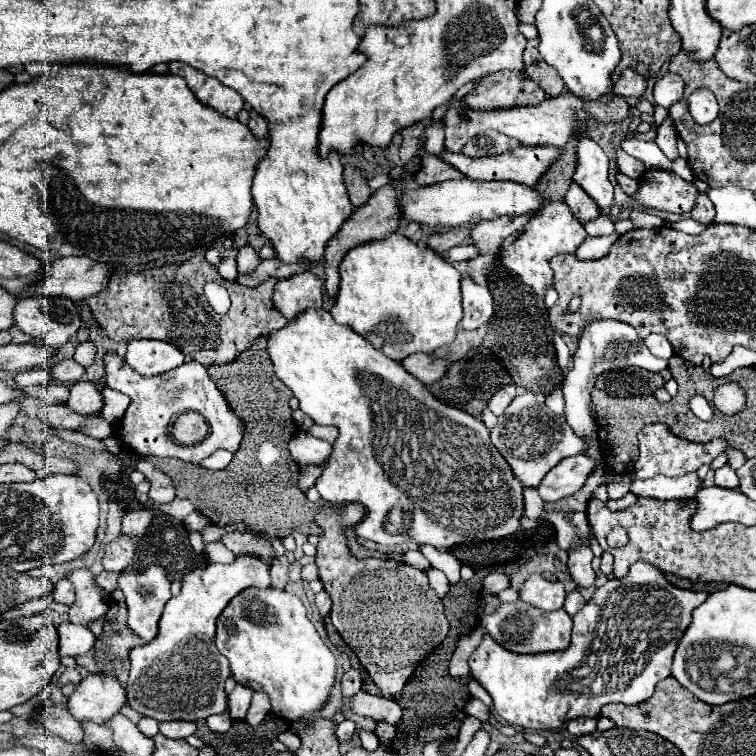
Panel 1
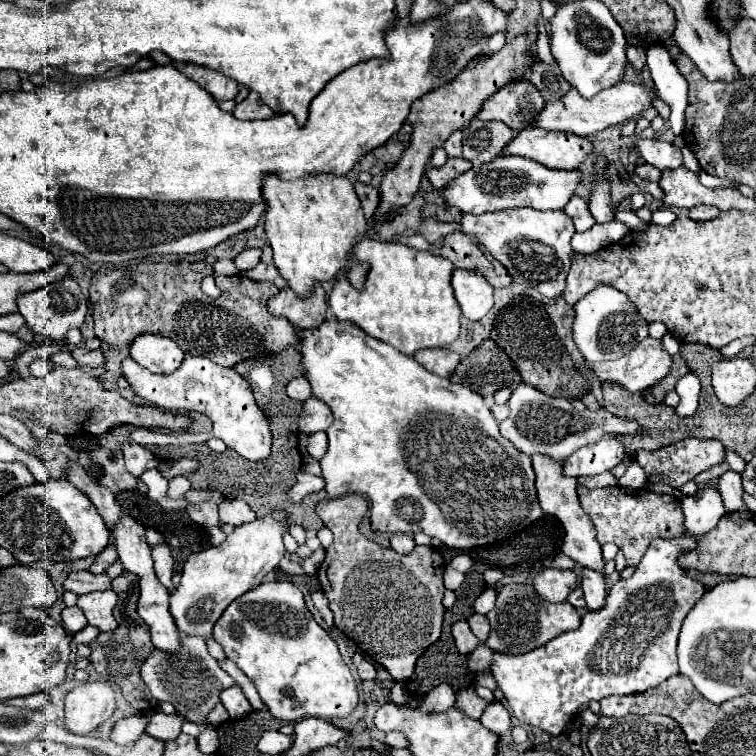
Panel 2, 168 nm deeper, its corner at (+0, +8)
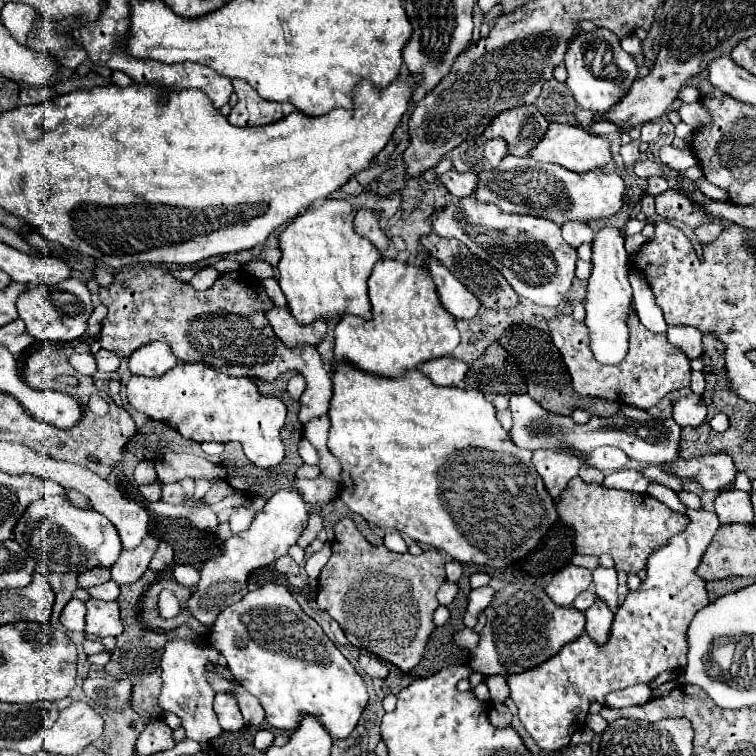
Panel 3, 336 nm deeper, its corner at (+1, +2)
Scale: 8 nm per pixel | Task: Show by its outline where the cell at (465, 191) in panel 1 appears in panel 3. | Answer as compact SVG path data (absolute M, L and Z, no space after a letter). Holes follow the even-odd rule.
M508 154L496 170L480 174L476 194L472 196L482 202L494 202L504 212L542 216L558 226L568 220L590 224L614 216L624 206L624 180L618 174L604 174L598 170L576 174L558 164L544 164L530 156L518 158Z

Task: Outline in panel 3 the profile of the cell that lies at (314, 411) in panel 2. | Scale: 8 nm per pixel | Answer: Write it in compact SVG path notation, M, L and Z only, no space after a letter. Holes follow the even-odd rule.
M134 266L130 270L116 274L116 282L112 286L100 288L100 300L108 308L108 316L102 320L102 330L98 338L102 348L112 350L122 358L124 356L128 358L140 346L150 344L154 340L162 340L172 348L178 360L204 362L228 376L248 376L248 378L258 378L258 380L268 380L268 382L284 374L284 370L296 370L306 380L306 390L299 399L300 422L304 424L310 418L328 414L328 404L332 396L332 378L330 378L328 366L322 364L320 354L314 346L288 348L280 342L280 338L272 332L264 316L270 308L274 308L274 304L264 292L262 282L254 278L252 274L248 274L246 270L220 274L218 280L210 286L210 290L198 292L188 282L176 280L168 270L154 268L154 266Z

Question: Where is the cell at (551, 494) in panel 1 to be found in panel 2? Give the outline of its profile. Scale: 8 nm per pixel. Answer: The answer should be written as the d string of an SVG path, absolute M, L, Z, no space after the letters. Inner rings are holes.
M605 438L601 442L589 444L573 452L569 460L563 460L565 476L595 476L611 470L619 462L623 462L625 450L617 438Z

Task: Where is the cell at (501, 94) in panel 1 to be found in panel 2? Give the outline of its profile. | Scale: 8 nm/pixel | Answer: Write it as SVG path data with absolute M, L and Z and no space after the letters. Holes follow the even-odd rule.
M517 80L499 88L477 114L481 120L501 120L513 130L525 128L543 108L543 98L537 88L527 80Z

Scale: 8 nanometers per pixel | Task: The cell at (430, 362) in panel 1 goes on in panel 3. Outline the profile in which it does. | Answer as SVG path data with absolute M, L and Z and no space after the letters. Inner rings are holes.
M444 356L444 358L436 358L436 360L420 364L418 370L422 374L426 374L434 384L458 386L466 376L468 366L462 360L456 360L452 356Z

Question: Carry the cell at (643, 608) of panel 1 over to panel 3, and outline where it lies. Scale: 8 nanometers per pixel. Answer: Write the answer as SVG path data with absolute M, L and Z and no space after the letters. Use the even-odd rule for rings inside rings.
M688 510L686 512L686 516L690 518L690 526L682 532L682 534L676 534L666 546L662 546L662 548L658 548L656 550L656 554L652 554L650 558L648 558L648 568L646 568L646 572L648 572L648 578L646 578L646 582L642 582L642 586L640 586L640 590L638 592L634 592L634 594L630 594L626 600L624 600L624 604L620 606L620 610L618 610L618 614L616 614L616 618L614 618L614 624L612 624L612 634L610 634L610 642L604 646L604 648L598 648L590 638L588 638L588 634L582 634L576 642L572 642L572 644L566 644L556 656L552 656L548 662L544 662L544 664L540 664L540 666L536 666L536 668L532 668L532 670L526 670L524 674L514 674L514 676L508 676L508 686L510 686L510 698L514 700L514 704L518 706L518 716L520 716L520 722L524 724L524 728L530 732L530 736L536 740L536 744L540 746L540 748L544 748L544 750L548 750L548 752L558 752L558 750L562 750L562 748L568 748L568 744L570 744L570 736L576 732L576 730L580 730L580 728L584 728L584 722L586 722L586 714L588 714L588 702L600 702L600 704L604 704L604 696L606 694L610 694L610 692L616 692L616 690L624 690L624 688L628 688L628 686L634 686L634 684L648 684L652 678L656 678L660 672L664 672L664 670L682 670L684 666L686 666L686 654L688 654L688 640L686 640L686 634L688 634L688 626L690 626L690 622L692 622L692 618L696 616L696 612L698 610L702 610L704 606L708 606L708 592L706 592L706 582L696 574L696 570L698 570L698 566L700 566L700 560L702 560L702 556L704 556L704 552L706 552L706 548L710 546L710 542L712 542L712 538L714 538L714 530L720 526L720 522L716 520L716 514L714 512L706 512L706 510Z

